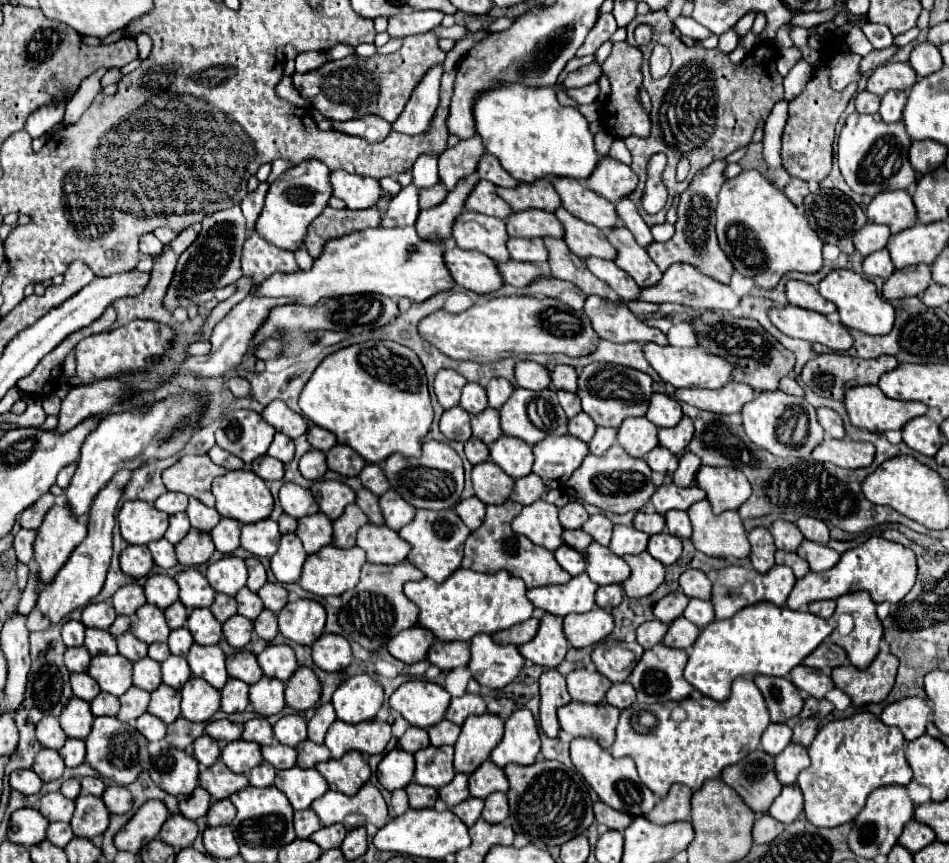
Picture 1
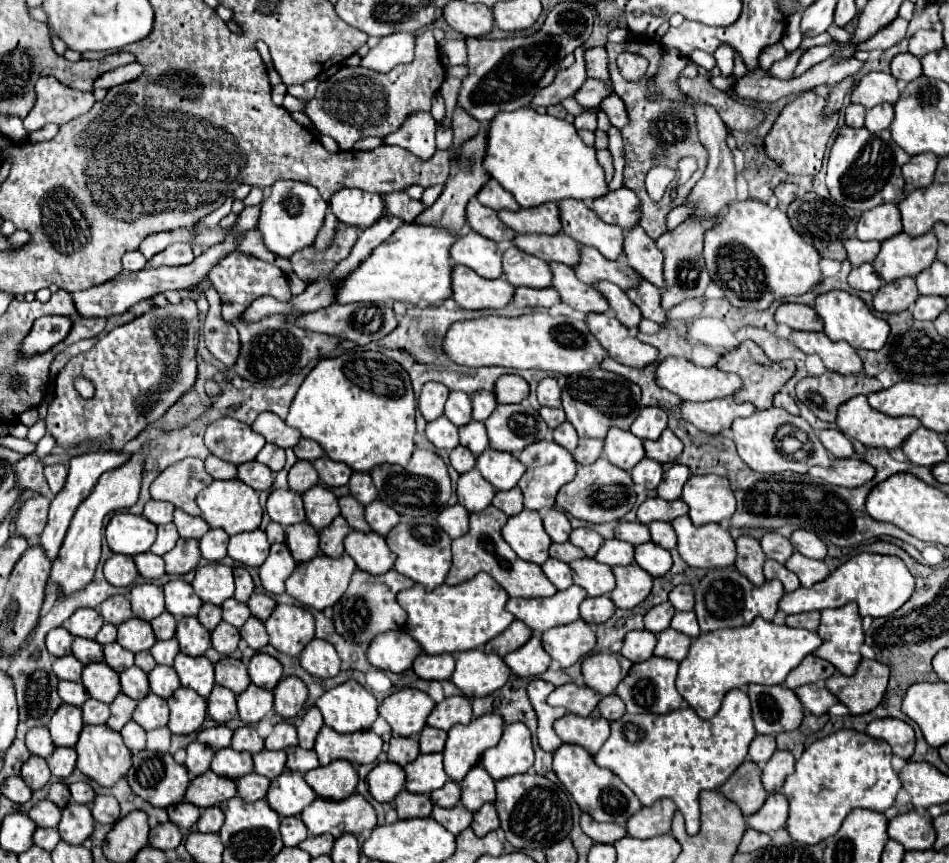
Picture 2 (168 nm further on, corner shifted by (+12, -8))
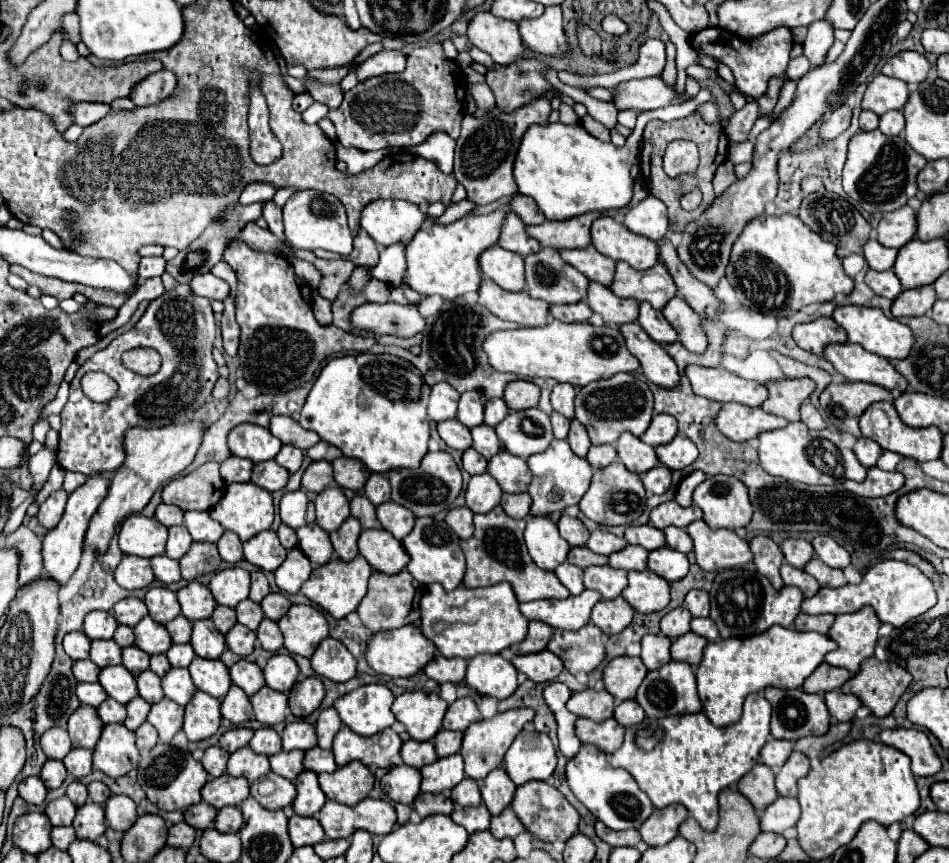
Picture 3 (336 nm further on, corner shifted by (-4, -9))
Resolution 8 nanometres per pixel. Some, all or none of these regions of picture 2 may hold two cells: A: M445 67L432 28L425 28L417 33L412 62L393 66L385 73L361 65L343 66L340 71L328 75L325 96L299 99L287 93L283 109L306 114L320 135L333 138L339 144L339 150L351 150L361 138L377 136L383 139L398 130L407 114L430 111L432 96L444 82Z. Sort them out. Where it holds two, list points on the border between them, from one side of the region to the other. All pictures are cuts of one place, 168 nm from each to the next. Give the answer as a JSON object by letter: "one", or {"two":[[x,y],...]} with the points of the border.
{"A":"one"}

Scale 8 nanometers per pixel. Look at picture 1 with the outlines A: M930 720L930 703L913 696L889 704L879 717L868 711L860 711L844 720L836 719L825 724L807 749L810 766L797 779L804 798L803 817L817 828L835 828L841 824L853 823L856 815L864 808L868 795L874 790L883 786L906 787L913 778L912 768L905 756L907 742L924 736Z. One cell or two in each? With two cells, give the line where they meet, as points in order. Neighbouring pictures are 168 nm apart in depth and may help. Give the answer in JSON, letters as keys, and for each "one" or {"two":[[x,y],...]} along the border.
{"A":{"two":[[879,716],[879,719],[885,725],[895,726],[907,741]]}}

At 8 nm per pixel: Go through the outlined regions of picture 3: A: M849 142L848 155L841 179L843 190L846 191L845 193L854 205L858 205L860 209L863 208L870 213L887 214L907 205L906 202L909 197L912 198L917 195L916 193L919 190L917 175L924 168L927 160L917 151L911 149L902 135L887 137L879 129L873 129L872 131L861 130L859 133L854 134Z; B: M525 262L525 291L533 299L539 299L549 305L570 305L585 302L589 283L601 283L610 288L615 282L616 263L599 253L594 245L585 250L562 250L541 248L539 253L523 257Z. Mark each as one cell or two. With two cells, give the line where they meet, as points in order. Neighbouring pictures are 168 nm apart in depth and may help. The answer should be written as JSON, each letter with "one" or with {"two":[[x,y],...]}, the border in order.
{"A":"one","B":{"two":[[560,251],[560,255],[590,281]]}}

